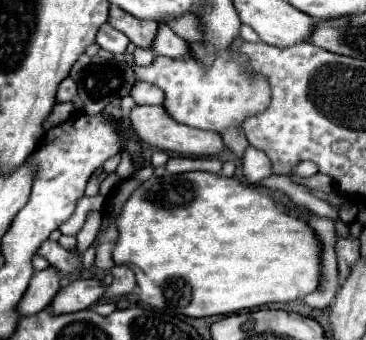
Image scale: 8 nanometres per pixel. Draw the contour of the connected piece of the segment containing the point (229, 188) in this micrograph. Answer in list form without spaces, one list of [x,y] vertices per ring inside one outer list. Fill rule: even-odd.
[[[186,172],[186,174],[164,174],[162,178],[152,176],[150,180],[142,182],[140,188],[130,196],[130,200],[124,204],[120,216],[116,218],[118,222],[118,240],[112,252],[114,264],[126,264],[140,268],[144,274],[136,274],[136,282],[140,288],[140,298],[142,302],[154,306],[154,308],[170,308],[174,314],[182,316],[218,316],[218,314],[234,314],[244,308],[258,308],[264,304],[274,304],[274,302],[294,302],[302,300],[306,294],[314,292],[318,288],[320,276],[322,276],[322,242],[318,242],[318,234],[310,228],[308,220],[296,214],[288,214],[284,208],[280,208],[270,196],[258,192],[256,188],[236,180],[236,178],[226,178],[218,176],[212,172]]]

